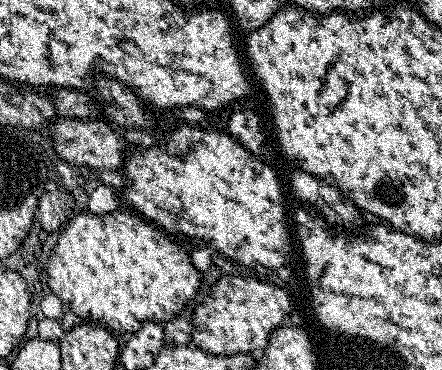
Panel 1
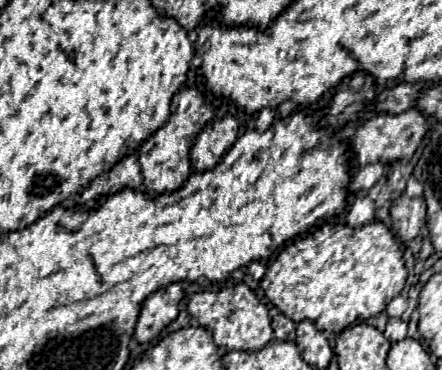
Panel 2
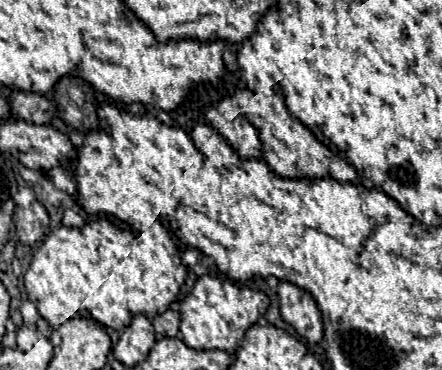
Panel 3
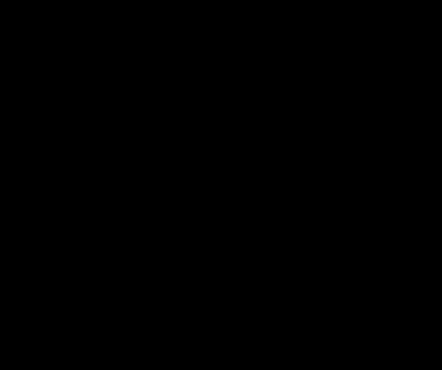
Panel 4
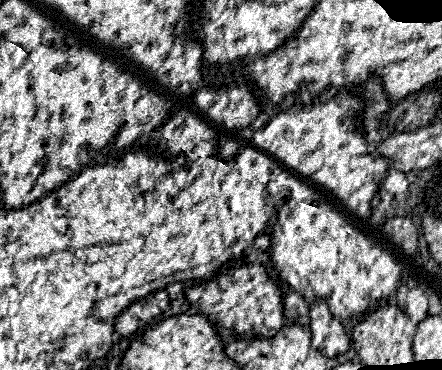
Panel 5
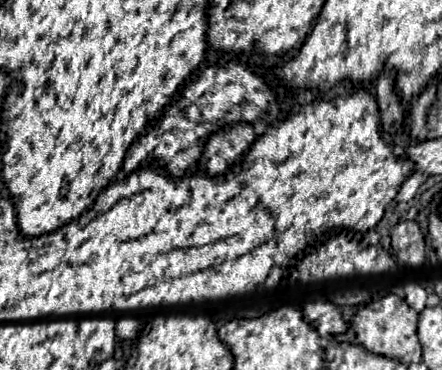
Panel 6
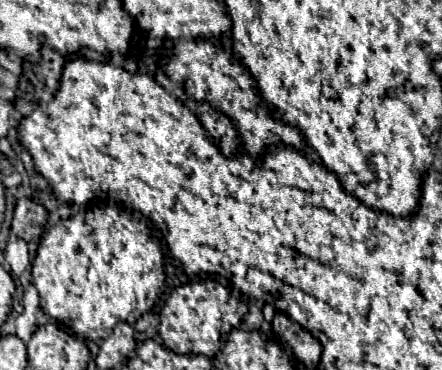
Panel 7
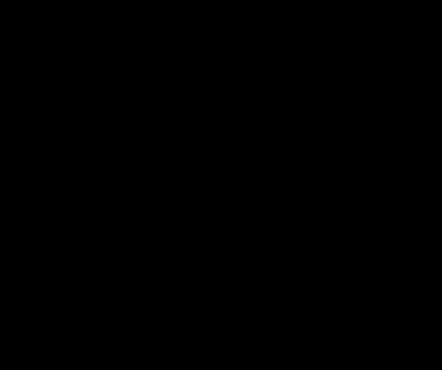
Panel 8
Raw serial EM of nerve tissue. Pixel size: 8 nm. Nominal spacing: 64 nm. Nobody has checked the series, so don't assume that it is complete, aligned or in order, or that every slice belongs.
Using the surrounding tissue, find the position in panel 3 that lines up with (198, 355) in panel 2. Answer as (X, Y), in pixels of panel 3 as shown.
(259, 355)

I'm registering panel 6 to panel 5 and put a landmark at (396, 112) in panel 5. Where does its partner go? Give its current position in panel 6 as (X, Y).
(403, 123)

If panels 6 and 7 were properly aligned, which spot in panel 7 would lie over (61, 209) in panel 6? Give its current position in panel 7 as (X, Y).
(381, 192)

